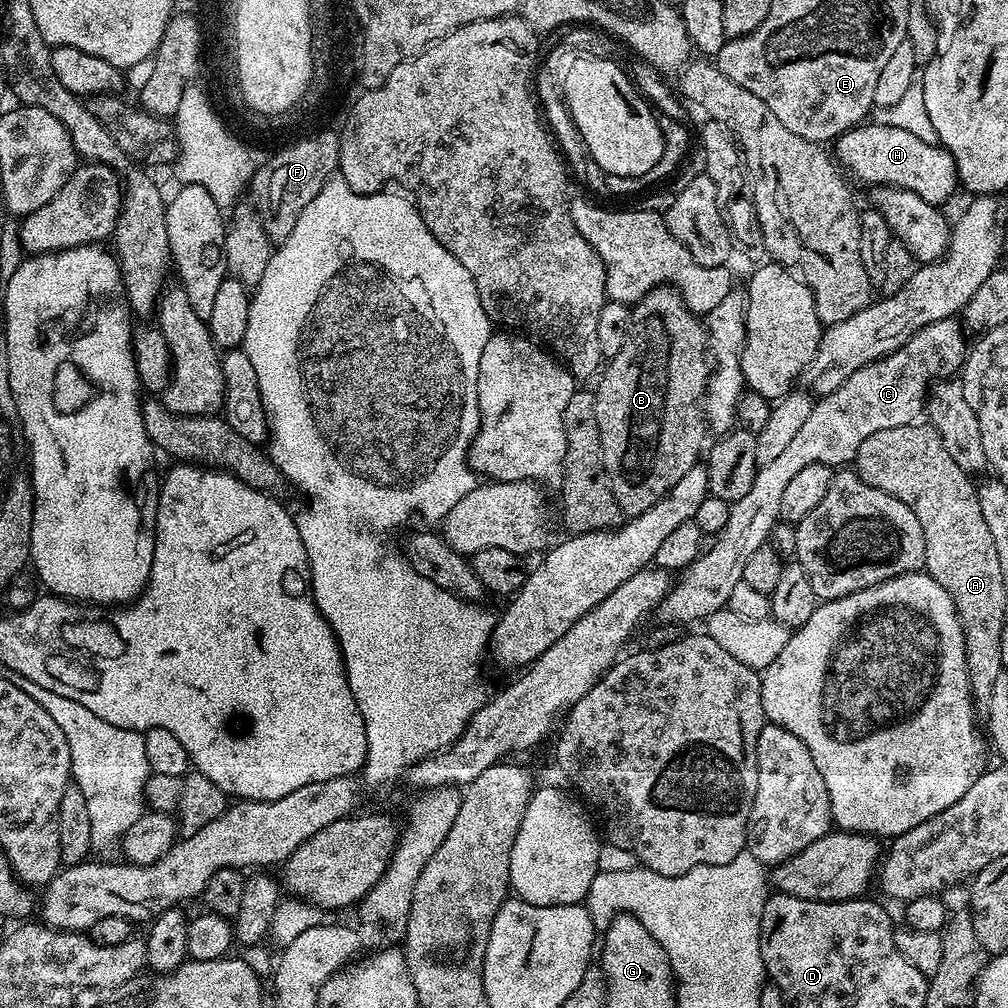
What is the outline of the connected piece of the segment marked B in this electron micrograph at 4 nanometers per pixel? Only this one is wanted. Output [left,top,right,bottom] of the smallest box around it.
[595,286,710,518]

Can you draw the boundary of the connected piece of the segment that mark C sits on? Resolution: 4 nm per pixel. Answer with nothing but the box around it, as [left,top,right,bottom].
[658,319,970,624]

